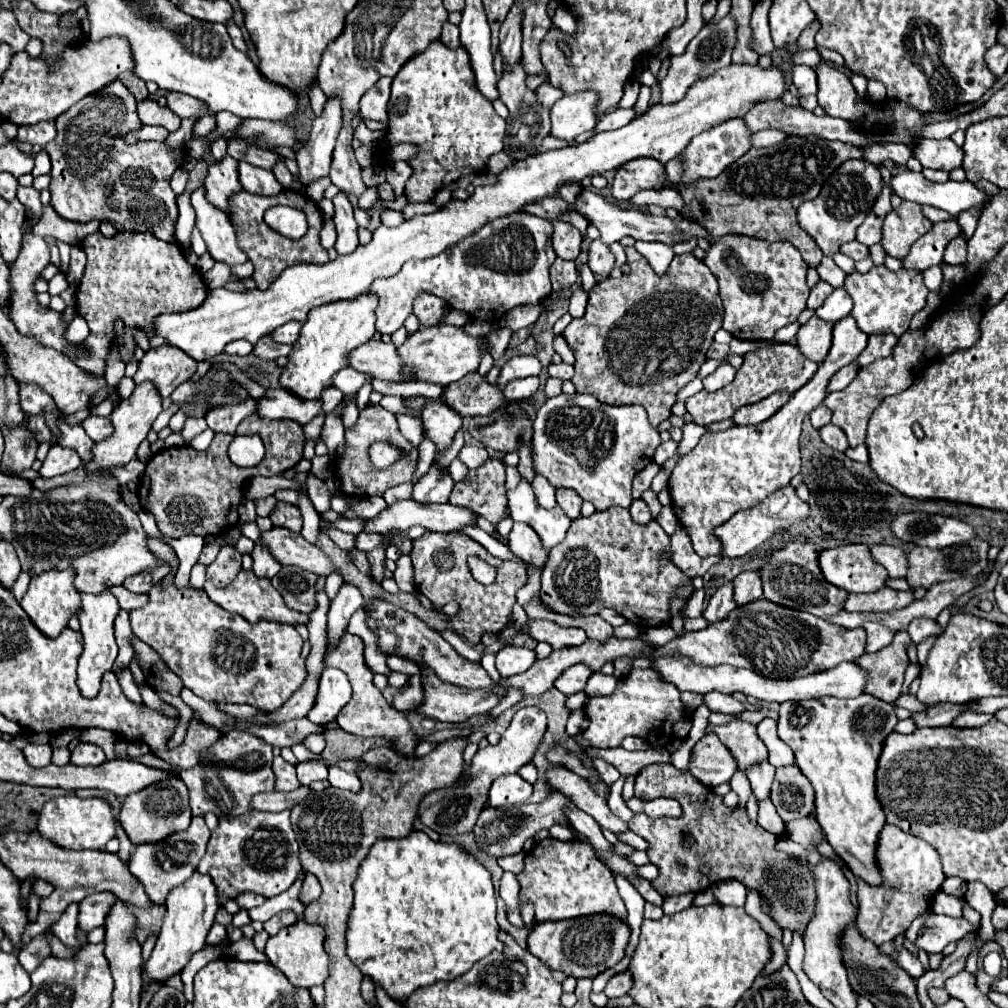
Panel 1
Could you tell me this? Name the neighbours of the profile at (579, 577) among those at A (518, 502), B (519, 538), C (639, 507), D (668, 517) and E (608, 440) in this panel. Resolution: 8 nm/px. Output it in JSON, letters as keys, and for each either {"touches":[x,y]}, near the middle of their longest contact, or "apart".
{"A":{"touches":[564,537]},"B":{"touches":[546,560]},"C":{"touches":[636,522]},"D":{"touches":[662,527]},"E":{"touches":[611,507]}}

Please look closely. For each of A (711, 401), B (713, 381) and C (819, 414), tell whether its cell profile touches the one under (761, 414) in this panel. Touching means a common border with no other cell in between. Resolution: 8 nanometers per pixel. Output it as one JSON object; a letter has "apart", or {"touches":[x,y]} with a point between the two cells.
{"A":{"touches":[762,399]},"B":"apart","C":"apart"}

